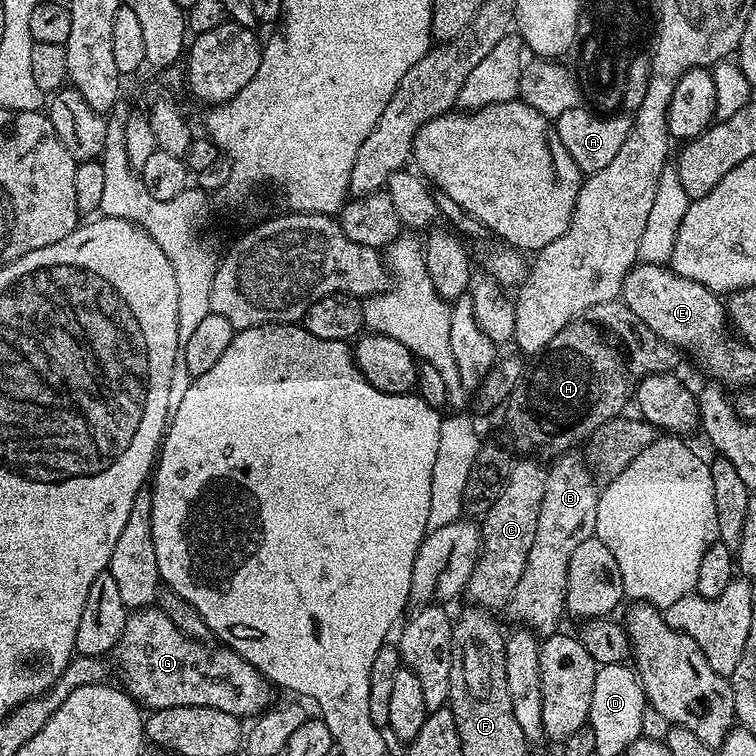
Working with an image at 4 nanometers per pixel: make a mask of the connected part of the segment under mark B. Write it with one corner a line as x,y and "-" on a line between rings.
574,454
558,455
551,461
550,467
547,469
548,477
546,478
546,494
542,494
542,507
538,510
538,530
534,530
534,542
530,545
530,554
526,558
526,570
522,570
522,579
518,581
518,586
514,586
512,591
512,598
506,605
506,612
509,612
517,621
517,625
523,626
529,632
536,633
537,637
543,638
545,636
557,635
560,624
560,619
565,619
566,609
564,603
566,602
566,578
570,570
570,554
574,554
574,550
578,550
578,546
582,546
582,542
593,539
596,535
596,519
598,518
598,502
600,501
601,489
598,487
596,480
592,476
592,469
588,467
585,457
572,456

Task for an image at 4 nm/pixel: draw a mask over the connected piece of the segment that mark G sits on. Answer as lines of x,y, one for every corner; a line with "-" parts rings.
149,606
129,615
126,630
122,630
122,638
114,649
114,657
124,675
123,687
145,709
212,707
239,718
259,716
273,703
273,685
231,648
212,646
182,634
159,607

